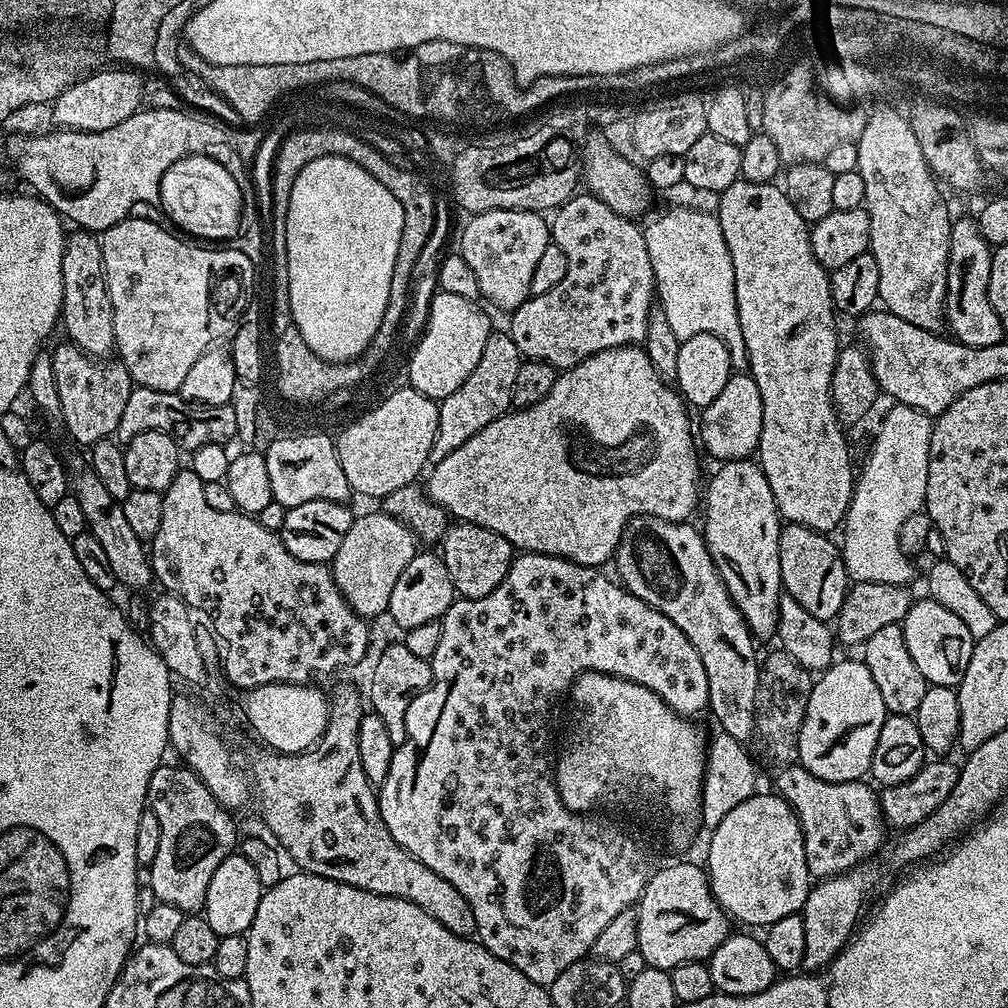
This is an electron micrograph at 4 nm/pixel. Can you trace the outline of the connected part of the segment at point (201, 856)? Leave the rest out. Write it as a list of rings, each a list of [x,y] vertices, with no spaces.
[[[161,763],[160,767],[154,770],[154,774],[150,774],[147,807],[154,814],[154,818],[158,818],[162,839],[158,841],[158,854],[150,866],[149,872],[152,873],[148,880],[152,883],[152,892],[159,903],[178,906],[178,910],[185,914],[196,914],[204,907],[206,886],[210,886],[210,877],[214,875],[214,870],[218,870],[218,862],[233,855],[237,847],[236,824],[232,821],[233,813],[222,807],[214,794],[210,794],[207,786],[188,767],[179,763],[168,763]]]

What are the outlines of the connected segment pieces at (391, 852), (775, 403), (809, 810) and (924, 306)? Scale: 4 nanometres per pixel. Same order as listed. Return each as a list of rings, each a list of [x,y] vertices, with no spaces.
[[[344,688],[330,700],[328,725],[322,738],[307,752],[299,752],[296,756],[283,754],[267,754],[260,756],[252,764],[250,784],[254,796],[260,799],[260,816],[269,828],[271,839],[296,863],[297,869],[312,872],[316,876],[325,876],[350,886],[358,886],[362,890],[370,890],[379,896],[393,896],[414,902],[414,906],[422,906],[426,914],[438,918],[450,934],[476,936],[474,910],[470,910],[470,902],[446,882],[446,878],[438,878],[434,870],[430,870],[418,858],[414,858],[386,830],[386,822],[382,822],[380,802],[374,785],[366,778],[366,770],[362,770],[362,758],[358,758],[358,726],[366,714],[362,696],[352,688]]]
[[[741,178],[734,181],[725,192],[719,193],[718,200],[720,200],[720,205],[714,208],[714,215],[720,220],[722,238],[726,238],[726,246],[730,250],[730,262],[734,262],[734,294],[738,306],[738,326],[742,326],[742,338],[746,342],[747,371],[758,384],[762,398],[762,430],[758,447],[760,469],[764,471],[766,482],[770,482],[770,490],[776,499],[776,511],[787,523],[801,524],[816,532],[832,534],[835,528],[837,531],[841,527],[844,517],[848,515],[848,503],[852,501],[854,487],[854,472],[852,476],[852,452],[848,449],[847,438],[844,437],[846,428],[840,423],[840,417],[836,415],[836,408],[832,405],[832,375],[838,355],[838,343],[836,344],[836,319],[838,316],[832,306],[829,269],[822,267],[818,258],[814,258],[814,250],[808,241],[810,226],[804,221],[802,214],[798,214],[798,210],[794,210],[790,198],[779,183],[763,184]]]
[[[784,766],[777,772],[780,773],[776,776],[775,791],[787,804],[792,806],[796,811],[796,817],[800,819],[809,877],[827,878],[849,872],[854,865],[860,864],[863,860],[873,859],[884,847],[886,825],[884,816],[880,812],[879,795],[875,791],[872,793],[873,785],[871,783],[858,780],[830,782],[810,774],[803,766]]]
[[[891,103],[872,108],[866,118],[866,126],[856,139],[857,164],[855,175],[860,175],[864,187],[862,207],[870,218],[870,242],[868,247],[874,262],[878,262],[879,303],[898,318],[910,322],[927,332],[939,333],[945,327],[944,299],[948,289],[948,255],[950,254],[950,230],[953,217],[940,197],[938,180],[928,168],[922,148],[911,129],[909,117]]]

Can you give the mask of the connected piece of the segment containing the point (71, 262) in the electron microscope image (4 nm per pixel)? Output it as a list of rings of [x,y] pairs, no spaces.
[[[76,230],[65,239],[62,254],[62,332],[80,351],[93,358],[104,358],[113,351],[114,310],[110,302],[110,294],[104,277],[104,263],[100,241],[95,235],[83,230]]]

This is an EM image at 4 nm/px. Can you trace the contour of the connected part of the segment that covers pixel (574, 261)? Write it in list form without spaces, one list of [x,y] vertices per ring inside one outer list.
[[[574,194],[565,204],[561,204],[559,208],[555,209],[554,215],[550,220],[551,243],[562,246],[562,254],[566,254],[566,278],[562,278],[562,282],[558,282],[558,286],[554,286],[554,290],[550,290],[550,294],[532,296],[518,305],[511,313],[512,328],[510,327],[510,335],[514,346],[518,346],[521,357],[524,360],[541,360],[557,370],[572,368],[578,362],[582,362],[586,358],[590,358],[604,350],[643,345],[644,339],[648,334],[648,319],[652,313],[654,301],[657,299],[656,279],[654,278],[654,270],[650,266],[650,254],[646,254],[646,238],[641,225],[636,220],[628,220],[622,214],[610,210],[610,206],[606,206],[606,202],[602,202],[598,196],[591,194],[580,195]]]

